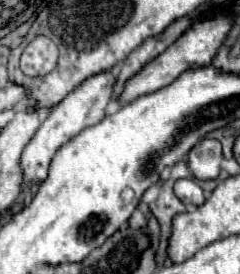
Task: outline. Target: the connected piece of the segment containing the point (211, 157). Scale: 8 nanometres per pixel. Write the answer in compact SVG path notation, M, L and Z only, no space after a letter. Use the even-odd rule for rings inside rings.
M203 139L189 151L189 169L197 179L217 179L221 159L221 143L217 139Z

